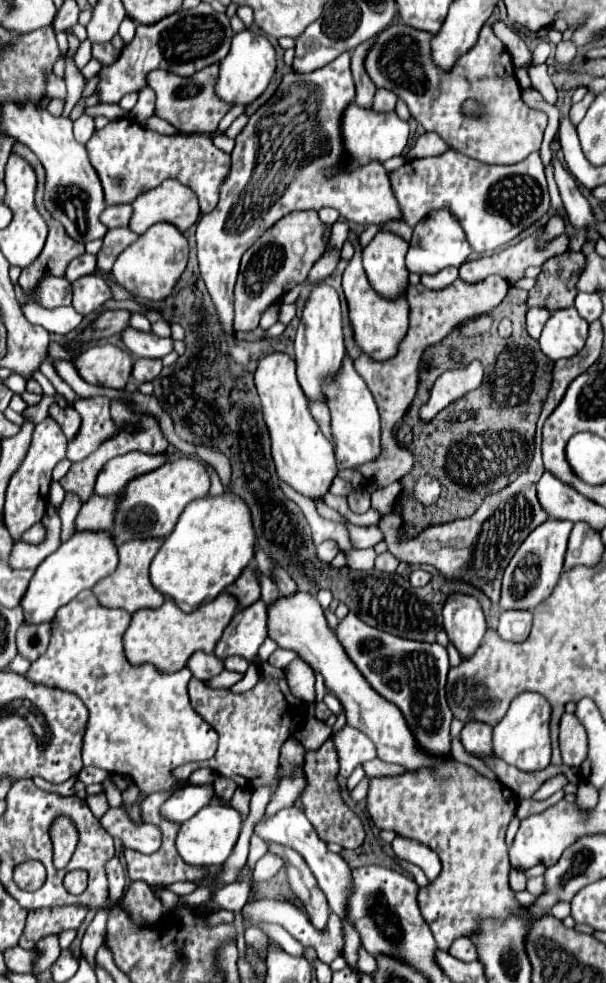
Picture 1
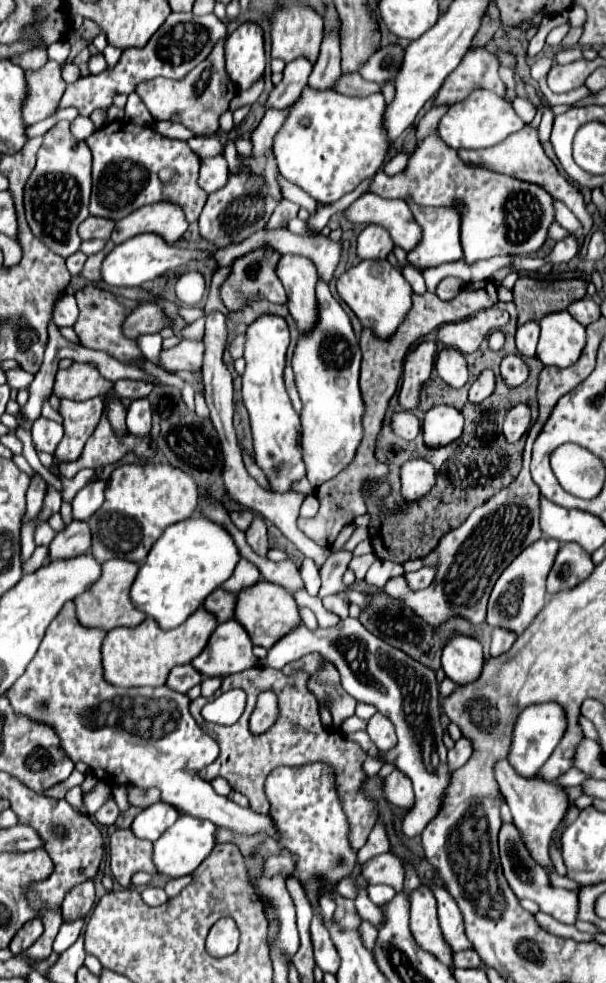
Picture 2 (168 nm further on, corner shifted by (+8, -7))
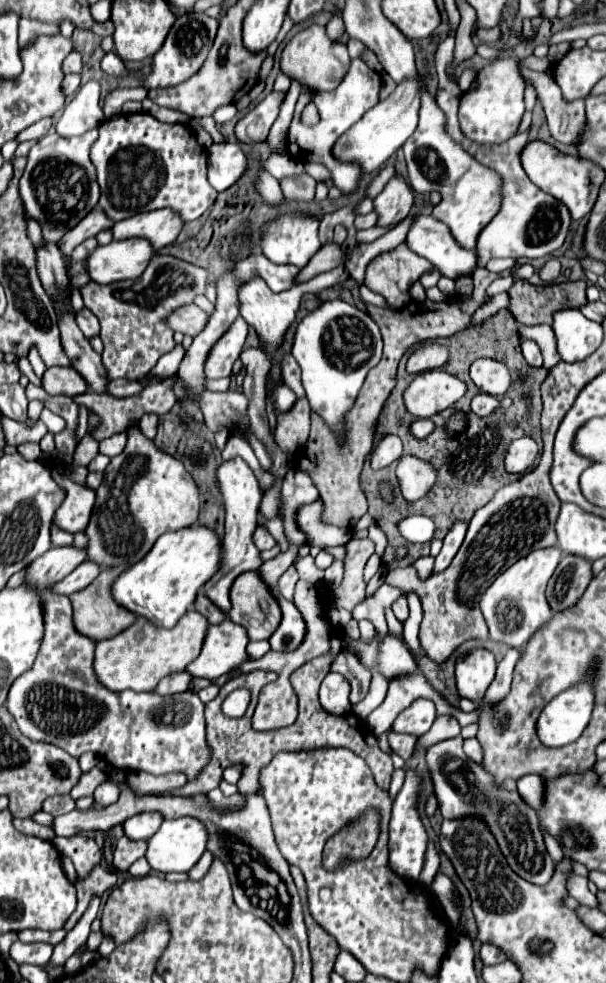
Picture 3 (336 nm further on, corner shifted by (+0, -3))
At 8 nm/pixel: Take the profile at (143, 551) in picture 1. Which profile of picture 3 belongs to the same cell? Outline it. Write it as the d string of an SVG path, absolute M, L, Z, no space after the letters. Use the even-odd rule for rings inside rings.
M118 566L118 568L106 568L98 574L98 578L86 586L86 590L80 590L78 594L70 594L70 602L72 602L72 620L74 620L74 628L78 634L88 636L94 642L100 640L108 640L114 638L116 634L120 634L122 630L126 630L128 626L134 624L134 614L130 614L128 610L122 610L122 606L118 606L112 598L110 598L110 586L112 586L112 578L116 578L118 572L122 572L122 568L126 566Z

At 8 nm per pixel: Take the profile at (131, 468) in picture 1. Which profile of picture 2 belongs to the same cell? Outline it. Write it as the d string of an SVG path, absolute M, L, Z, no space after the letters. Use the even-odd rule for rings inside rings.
M98 478L96 482L90 482L88 486L84 486L72 502L74 520L88 520L102 506L104 490L106 490L106 480L102 480L102 478Z

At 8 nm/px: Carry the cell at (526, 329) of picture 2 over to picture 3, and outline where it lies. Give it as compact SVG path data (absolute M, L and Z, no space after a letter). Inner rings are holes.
M522 340L522 356L530 366L542 366L542 354L540 348L536 346L536 342L532 340Z

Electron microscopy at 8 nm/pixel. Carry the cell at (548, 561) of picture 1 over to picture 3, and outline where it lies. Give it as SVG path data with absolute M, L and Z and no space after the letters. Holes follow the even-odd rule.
M558 548L550 550L534 550L528 556L520 558L516 564L512 564L506 572L502 572L482 594L480 608L486 618L490 640L502 642L510 648L524 648L526 642L532 638L534 632L544 628L548 620L552 618L552 610L546 602L546 582L554 574L558 562L560 562Z

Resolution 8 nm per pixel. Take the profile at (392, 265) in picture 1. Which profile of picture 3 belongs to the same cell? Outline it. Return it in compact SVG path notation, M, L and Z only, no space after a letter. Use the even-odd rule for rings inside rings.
M394 174L386 188L376 196L374 210L380 214L378 226L388 226L392 222L402 222L414 204L414 192L402 174Z

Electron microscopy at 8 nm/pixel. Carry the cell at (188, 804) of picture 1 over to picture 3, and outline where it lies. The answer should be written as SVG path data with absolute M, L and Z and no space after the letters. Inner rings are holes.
M142 812L136 814L132 818L128 818L122 828L124 834L130 840L148 840L150 836L154 836L154 830L158 830L158 826L162 824L162 816L154 814L154 812Z

